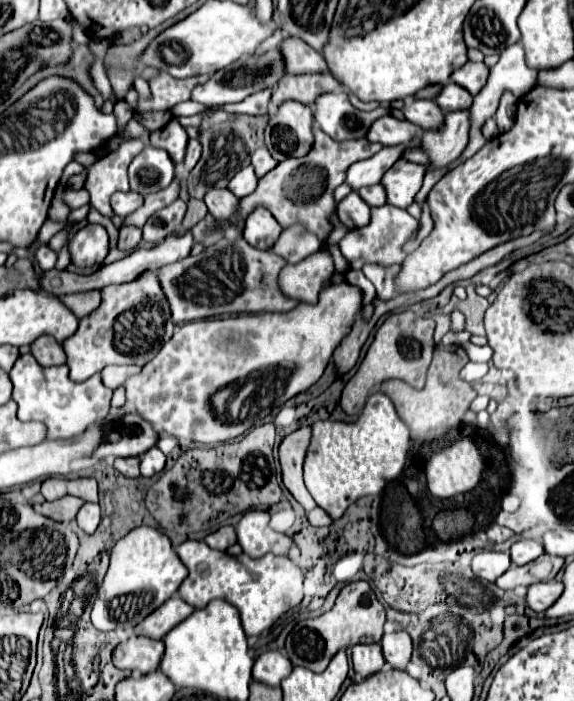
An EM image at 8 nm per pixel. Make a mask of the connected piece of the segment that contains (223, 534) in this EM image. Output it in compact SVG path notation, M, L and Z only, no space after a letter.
M225 525L225 527L219 527L217 531L209 533L205 537L205 543L211 547L211 549L219 549L219 551L225 551L227 547L235 545L237 541L237 535L235 535L235 529L231 525Z

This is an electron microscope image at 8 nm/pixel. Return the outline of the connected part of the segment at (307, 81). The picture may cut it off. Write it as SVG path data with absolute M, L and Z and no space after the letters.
M285 73L277 87L273 89L271 101L269 101L269 111L271 107L275 109L279 105L279 101L283 99L295 99L295 101L303 101L305 105L313 103L315 97L319 93L327 93L327 91L335 91L339 85L337 79L333 79L331 73L305 73L305 75L289 75Z

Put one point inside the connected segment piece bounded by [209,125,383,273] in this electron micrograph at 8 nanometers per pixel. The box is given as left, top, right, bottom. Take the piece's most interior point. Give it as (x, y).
(299, 191)

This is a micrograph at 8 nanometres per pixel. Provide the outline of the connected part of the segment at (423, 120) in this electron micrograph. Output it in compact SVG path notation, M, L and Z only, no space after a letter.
M405 99L403 113L405 113L407 121L411 121L413 125L417 125L423 131L437 129L439 125L443 125L443 111L439 109L439 105L435 101Z

